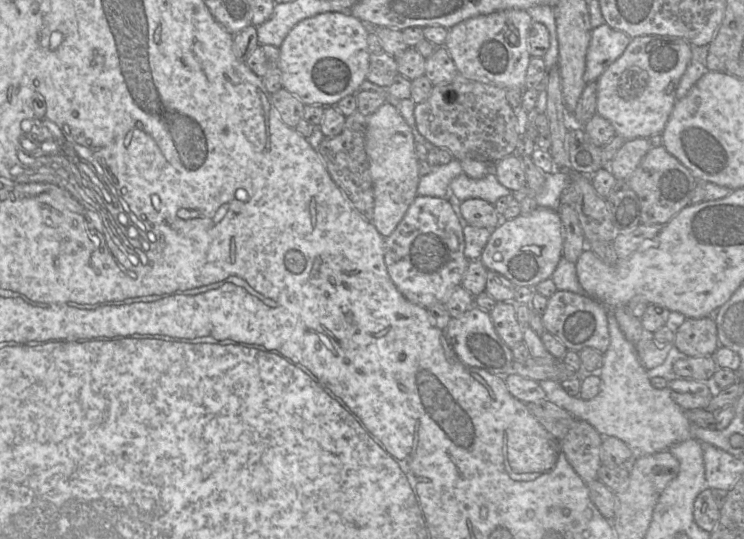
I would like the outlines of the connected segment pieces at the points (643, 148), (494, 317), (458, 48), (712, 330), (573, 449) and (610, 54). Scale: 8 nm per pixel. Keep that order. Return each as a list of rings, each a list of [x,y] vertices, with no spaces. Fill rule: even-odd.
[[[647,138],[625,141],[607,167],[616,180],[627,180],[651,148]]]
[[[497,302],[489,314],[497,334],[510,349],[523,341],[523,329],[517,321],[514,302]]]
[[[506,9],[475,16],[448,29],[444,46],[458,73],[465,78],[503,89],[518,87],[524,90],[526,72],[532,57],[529,53],[529,31],[532,23],[528,12],[521,9]],[[510,33],[517,36],[515,44],[508,41]]]
[[[707,316],[684,320],[676,331],[674,346],[683,356],[713,356],[720,346],[714,319]]]
[[[574,419],[568,433],[560,440],[567,461],[585,483],[598,479],[602,438],[591,424]]]
[[[609,25],[593,28],[586,54],[586,67],[583,79],[586,84],[597,82],[601,74],[626,50],[631,38]]]

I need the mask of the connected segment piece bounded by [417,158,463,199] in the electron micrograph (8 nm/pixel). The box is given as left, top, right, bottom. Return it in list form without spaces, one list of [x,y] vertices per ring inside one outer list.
[[[454,158],[447,164],[437,165],[432,169],[430,173],[420,177],[417,194],[420,196],[439,197],[448,199],[451,181],[455,177],[460,175],[462,172],[463,171],[461,168],[460,161]]]

